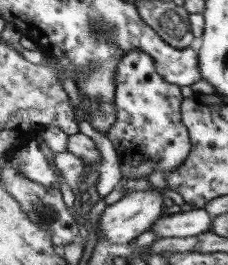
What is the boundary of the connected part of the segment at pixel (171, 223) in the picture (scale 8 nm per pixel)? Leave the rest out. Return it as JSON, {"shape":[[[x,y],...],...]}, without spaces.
{"shape":[[[191,209],[162,215],[149,230],[155,233],[157,238],[187,238],[209,231],[211,221],[212,217],[205,209]]]}

